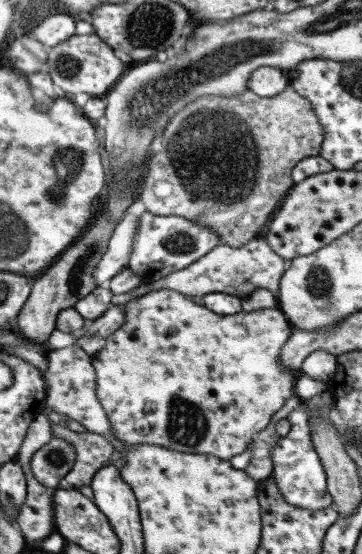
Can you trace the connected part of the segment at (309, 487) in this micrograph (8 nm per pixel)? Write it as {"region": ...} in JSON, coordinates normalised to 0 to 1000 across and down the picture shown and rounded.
{"region":[[[829,735],[793,747],[798,780],[776,789],[746,812],[751,868],[776,890],[782,903],[798,913],[831,919],[887,921],[917,908],[917,899],[901,883],[901,859],[890,838],[859,800],[859,778],[848,765],[856,738]]]}

